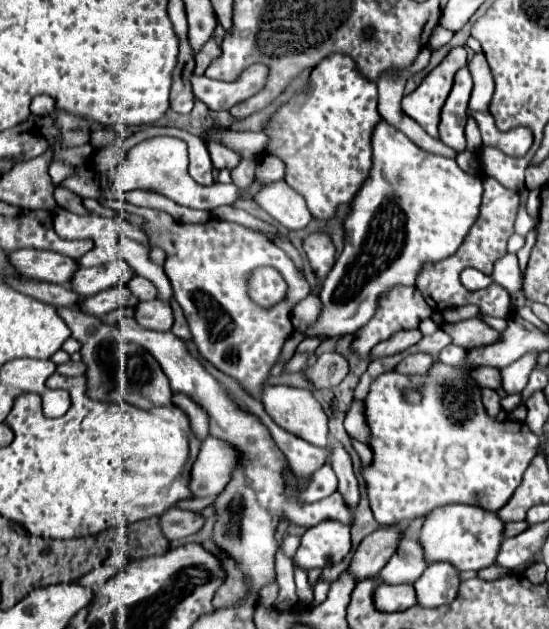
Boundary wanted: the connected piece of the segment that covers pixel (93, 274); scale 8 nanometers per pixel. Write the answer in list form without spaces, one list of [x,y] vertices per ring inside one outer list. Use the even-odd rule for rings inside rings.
[[[112,259],[100,267],[90,267],[90,269],[80,267],[74,273],[74,277],[70,279],[68,287],[70,287],[70,291],[74,291],[80,297],[90,297],[108,287],[124,283],[130,277],[132,277],[132,273],[130,273],[128,263],[122,259]]]

